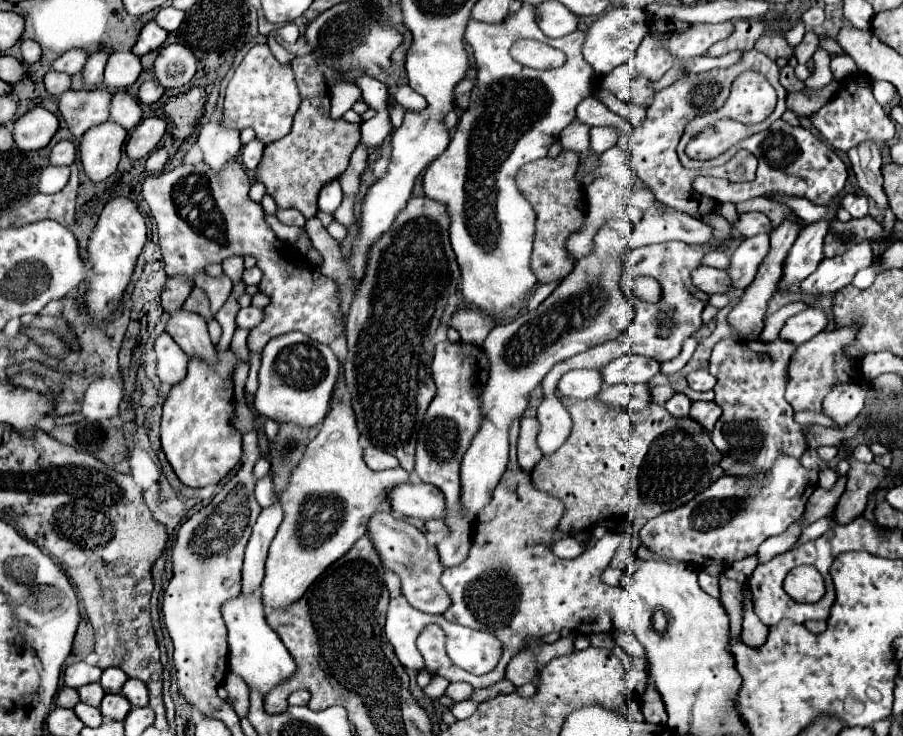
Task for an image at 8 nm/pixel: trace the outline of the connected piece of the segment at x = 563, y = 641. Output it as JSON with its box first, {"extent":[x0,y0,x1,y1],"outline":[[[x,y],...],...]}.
{"extent":[507,638,575,686],"outline":[[[559,638],[555,644],[541,644],[535,650],[523,650],[519,652],[507,666],[507,680],[511,680],[515,686],[523,686],[527,682],[533,682],[537,674],[559,656],[567,656],[575,652],[573,638]]]}

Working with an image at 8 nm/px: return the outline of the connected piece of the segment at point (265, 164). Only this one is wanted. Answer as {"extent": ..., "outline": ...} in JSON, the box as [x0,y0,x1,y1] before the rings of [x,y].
{"extent":[257,54,361,218],"outline":[[[311,54],[293,58],[291,68],[301,106],[295,114],[291,132],[265,146],[263,160],[257,168],[257,180],[267,186],[267,194],[275,198],[279,208],[295,208],[305,218],[313,218],[317,214],[317,196],[321,188],[347,170],[349,158],[359,144],[361,126],[329,118],[329,88]]]}

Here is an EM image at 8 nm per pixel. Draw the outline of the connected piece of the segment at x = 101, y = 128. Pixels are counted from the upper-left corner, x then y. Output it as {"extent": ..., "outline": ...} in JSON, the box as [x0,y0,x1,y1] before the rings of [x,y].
{"extent":[79,120,127,182],"outline":[[[111,120],[93,126],[83,134],[79,144],[79,156],[89,180],[103,182],[117,170],[125,136],[127,130]]]}

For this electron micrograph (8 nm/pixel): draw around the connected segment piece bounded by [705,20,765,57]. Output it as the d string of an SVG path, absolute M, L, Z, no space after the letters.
M737 20L735 22L735 32L723 40L717 42L711 50L708 50L707 57L720 57L731 50L751 50L757 38L763 34L765 26L761 20Z

